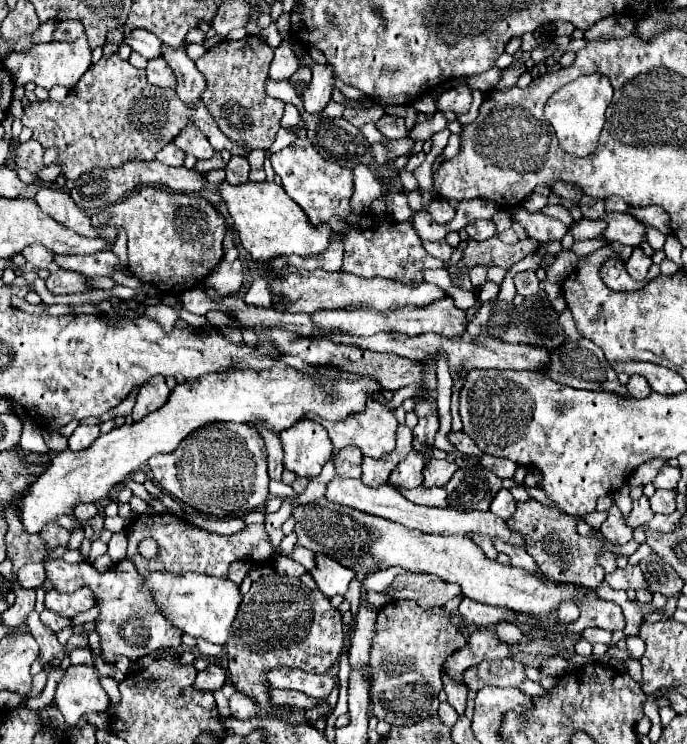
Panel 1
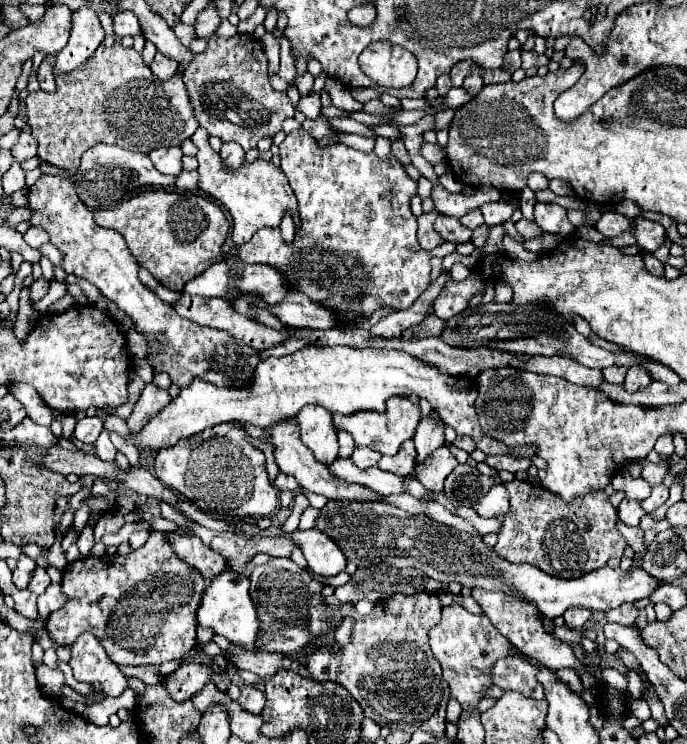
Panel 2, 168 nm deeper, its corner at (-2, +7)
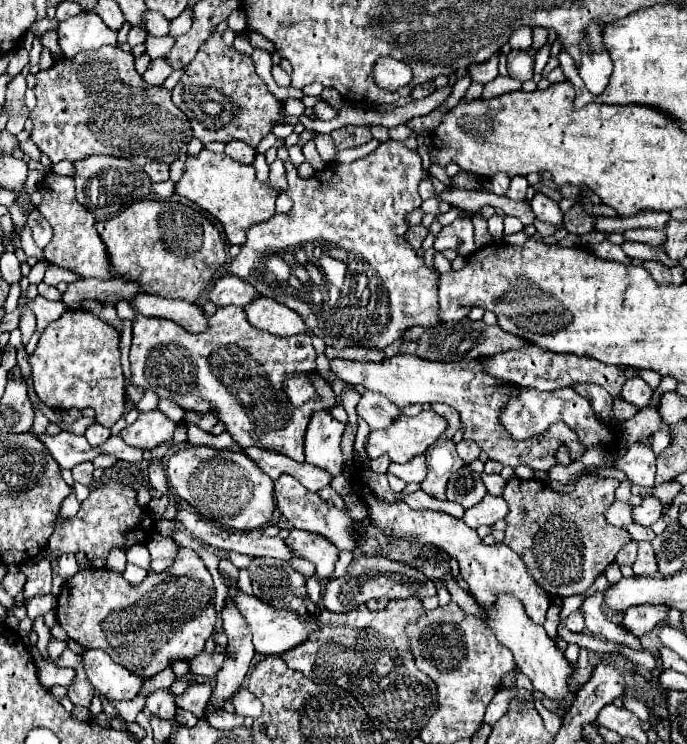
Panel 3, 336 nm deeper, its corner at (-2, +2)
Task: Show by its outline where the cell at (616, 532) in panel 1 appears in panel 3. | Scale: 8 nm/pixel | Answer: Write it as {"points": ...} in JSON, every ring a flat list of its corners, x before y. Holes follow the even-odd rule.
{"points":[[641,541,639,543,639,555,637,561,633,563,633,571,639,577,657,577,657,561,655,561,655,553,649,541]]}

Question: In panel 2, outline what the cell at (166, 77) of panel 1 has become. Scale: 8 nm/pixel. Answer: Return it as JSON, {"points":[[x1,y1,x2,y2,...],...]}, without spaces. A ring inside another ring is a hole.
{"points":[[161,52,155,54,153,62,149,64,149,68,153,70,153,74,159,78,159,80,169,80,175,72,177,72,177,62,173,62,171,58,165,58]]}

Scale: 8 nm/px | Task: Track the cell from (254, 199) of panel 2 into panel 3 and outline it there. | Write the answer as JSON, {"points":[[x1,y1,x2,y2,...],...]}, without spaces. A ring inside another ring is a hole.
{"points":[[207,149,185,159,185,173,175,183,175,193,211,213,223,225,225,237,231,245,243,245,245,233,251,225,263,223,275,215,275,199,279,195,269,183,257,181,253,165,241,165,225,153,217,155]]}

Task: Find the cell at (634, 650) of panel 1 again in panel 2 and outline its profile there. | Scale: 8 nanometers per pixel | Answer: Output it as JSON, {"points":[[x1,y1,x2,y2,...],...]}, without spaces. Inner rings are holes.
{"points":[[627,670,625,677,628,681,628,692,631,697,636,700,641,698,642,694,642,680,638,674,633,670]]}

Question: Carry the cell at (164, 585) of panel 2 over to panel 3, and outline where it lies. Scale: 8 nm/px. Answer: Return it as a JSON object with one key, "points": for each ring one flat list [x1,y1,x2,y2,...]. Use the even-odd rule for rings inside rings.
{"points":[[179,547,173,567,159,575,147,575,139,587,131,587,119,573,109,569,81,569,61,589,57,599,57,621,69,639,77,641,85,649,103,649,119,665,149,679,163,671,171,661,189,659,205,649,205,641,213,635,217,621,215,587,199,555,193,549]]}

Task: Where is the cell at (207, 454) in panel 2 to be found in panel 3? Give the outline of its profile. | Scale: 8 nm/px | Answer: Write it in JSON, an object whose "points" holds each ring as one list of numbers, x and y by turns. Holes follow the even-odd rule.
{"points":[[183,447,167,461,169,485,193,509,203,511,205,519,217,521,235,531,253,531,271,521,273,481,253,467,243,453,215,451,211,447]]}

